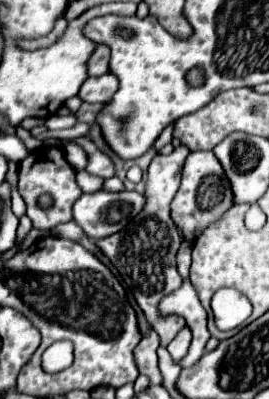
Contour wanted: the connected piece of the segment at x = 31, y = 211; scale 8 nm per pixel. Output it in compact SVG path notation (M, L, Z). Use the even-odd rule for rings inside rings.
M41 146L37 150L33 150L33 154L29 154L23 162L19 162L19 194L27 204L27 216L33 220L33 226L37 230L49 232L51 228L55 228L57 224L69 222L71 216L71 208L75 204L75 200L83 194L83 190L77 186L75 182L75 170L71 168L69 162L65 162L65 152L59 146ZM49 192L53 196L53 206L49 210L41 210L37 206L37 198Z

